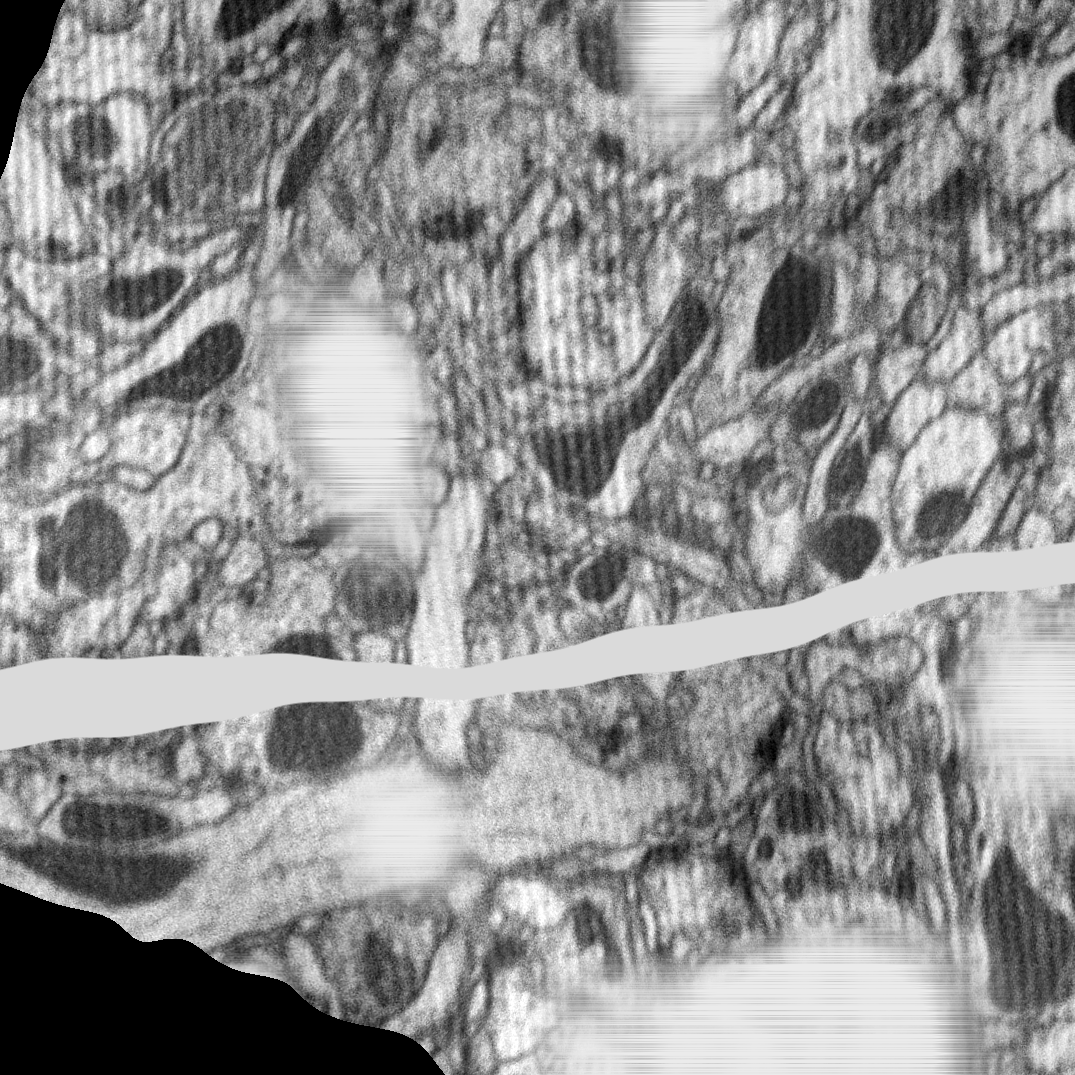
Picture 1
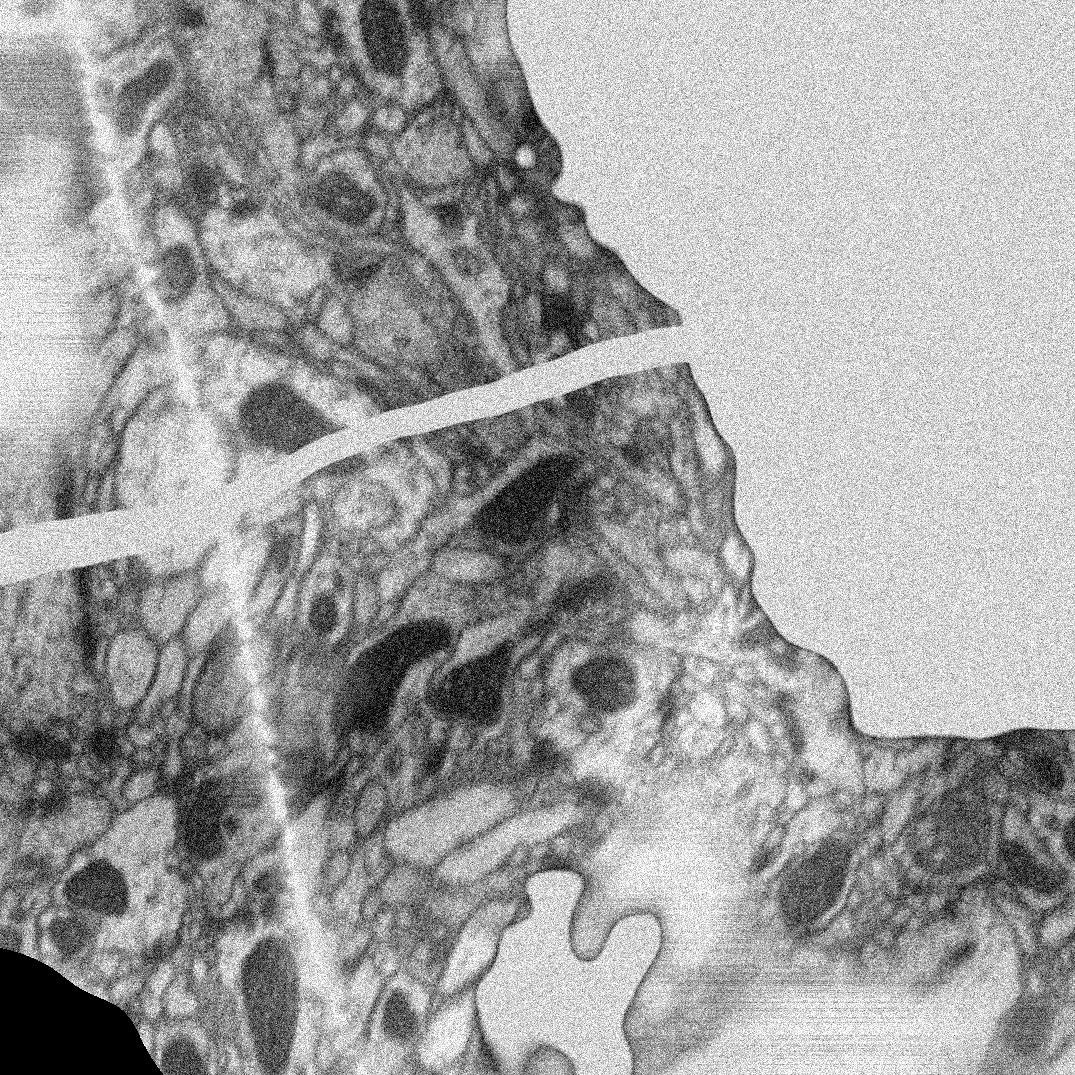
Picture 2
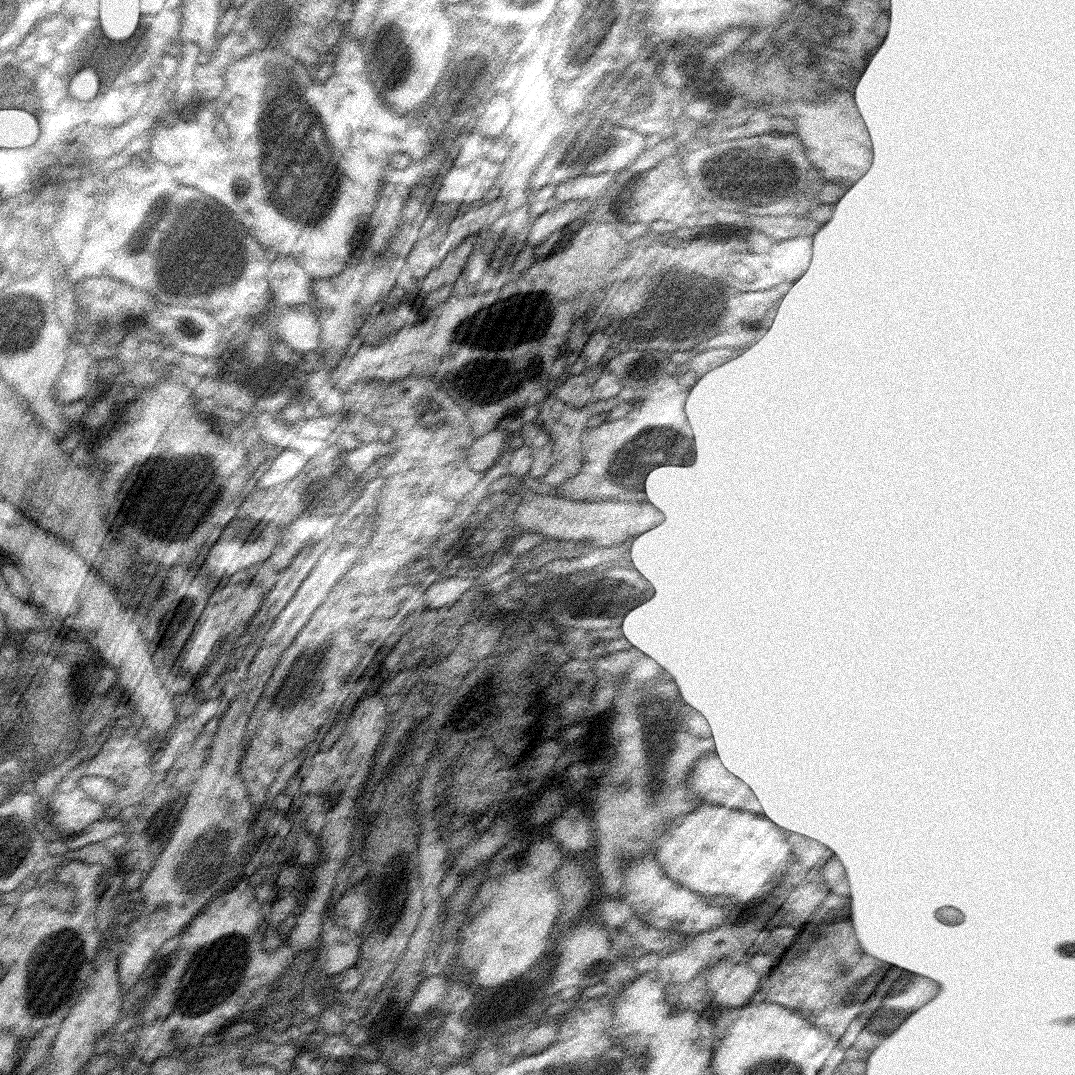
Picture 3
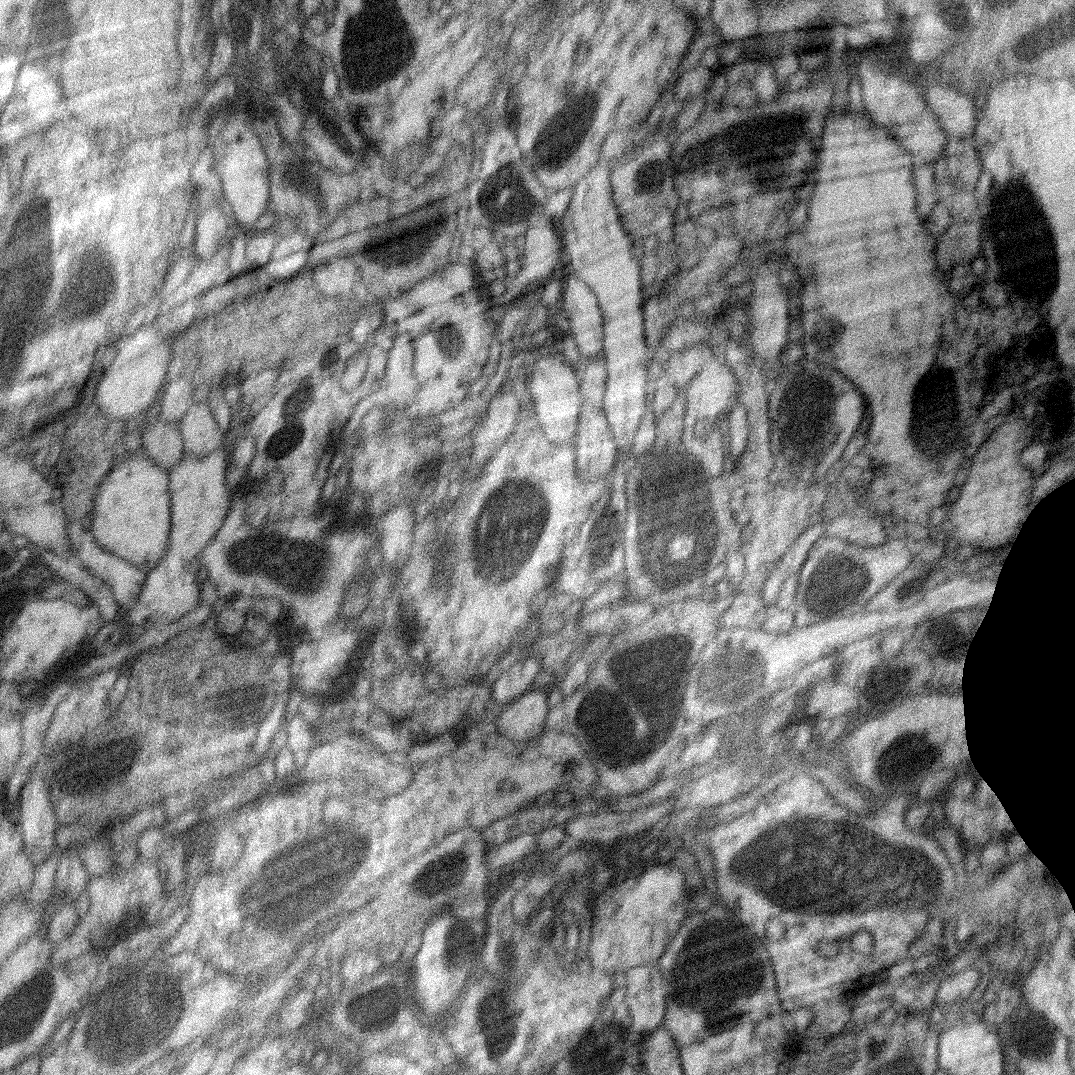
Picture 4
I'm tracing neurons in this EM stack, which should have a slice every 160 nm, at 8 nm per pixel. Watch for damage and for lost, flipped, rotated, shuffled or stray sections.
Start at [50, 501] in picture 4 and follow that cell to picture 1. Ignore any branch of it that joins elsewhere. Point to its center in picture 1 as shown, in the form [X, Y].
[1034, 538]

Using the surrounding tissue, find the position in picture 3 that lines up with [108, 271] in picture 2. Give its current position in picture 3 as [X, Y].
[622, 1002]

